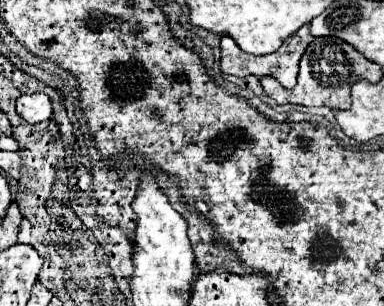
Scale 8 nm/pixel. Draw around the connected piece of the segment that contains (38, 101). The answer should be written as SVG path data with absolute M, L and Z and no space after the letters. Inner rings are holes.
M34 93L34 95L22 95L16 101L16 111L22 119L26 119L30 125L48 121L52 117L52 103L48 95Z

